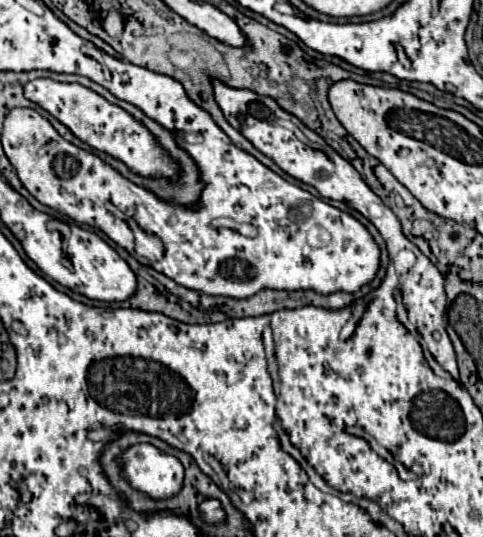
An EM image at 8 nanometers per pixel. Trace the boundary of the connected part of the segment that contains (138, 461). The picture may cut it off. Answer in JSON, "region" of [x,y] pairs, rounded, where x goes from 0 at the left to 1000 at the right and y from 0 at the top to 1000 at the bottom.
{"region":[[[277,827],[269,834],[261,834],[248,853],[248,886],[286,916],[302,920],[306,927],[319,931],[344,931],[364,924],[377,905],[381,905],[381,868],[373,864],[373,857],[364,849],[352,849],[335,838],[327,838],[315,827]]]}

